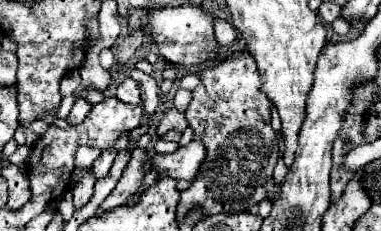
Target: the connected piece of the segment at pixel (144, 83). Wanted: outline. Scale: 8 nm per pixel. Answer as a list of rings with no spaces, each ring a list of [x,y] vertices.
[[[131,69],[131,79],[135,79],[139,83],[139,89],[141,89],[141,101],[143,101],[143,107],[147,111],[147,115],[153,115],[155,109],[157,109],[157,91],[159,91],[159,85],[157,81],[151,77],[151,75],[145,75],[143,71],[139,69]]]

